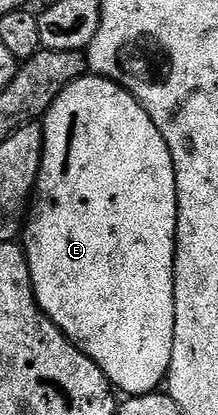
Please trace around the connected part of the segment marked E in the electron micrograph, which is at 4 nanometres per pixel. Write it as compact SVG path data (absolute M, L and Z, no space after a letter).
M86 74L78 78L50 106L50 110L42 121L44 125L44 153L40 163L40 173L36 179L36 191L30 201L30 211L22 233L24 253L30 266L32 289L36 295L38 306L62 330L70 342L74 342L103 370L113 388L125 397L146 396L155 392L165 383L170 358L174 350L174 266L176 265L176 227L178 226L178 198L176 197L176 175L174 162L170 158L170 146L166 146L166 138L158 134L158 126L154 126L154 118L146 114L146 110L118 82L108 80L104 76Z

